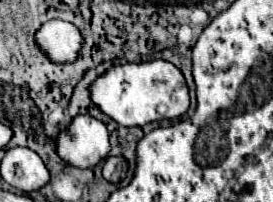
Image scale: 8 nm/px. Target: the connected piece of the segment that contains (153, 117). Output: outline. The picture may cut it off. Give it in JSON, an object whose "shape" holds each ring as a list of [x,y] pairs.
{"shape":[[[163,59],[113,65],[89,85],[89,95],[105,115],[125,127],[143,127],[151,121],[175,119],[189,109],[189,89],[183,73]]]}

